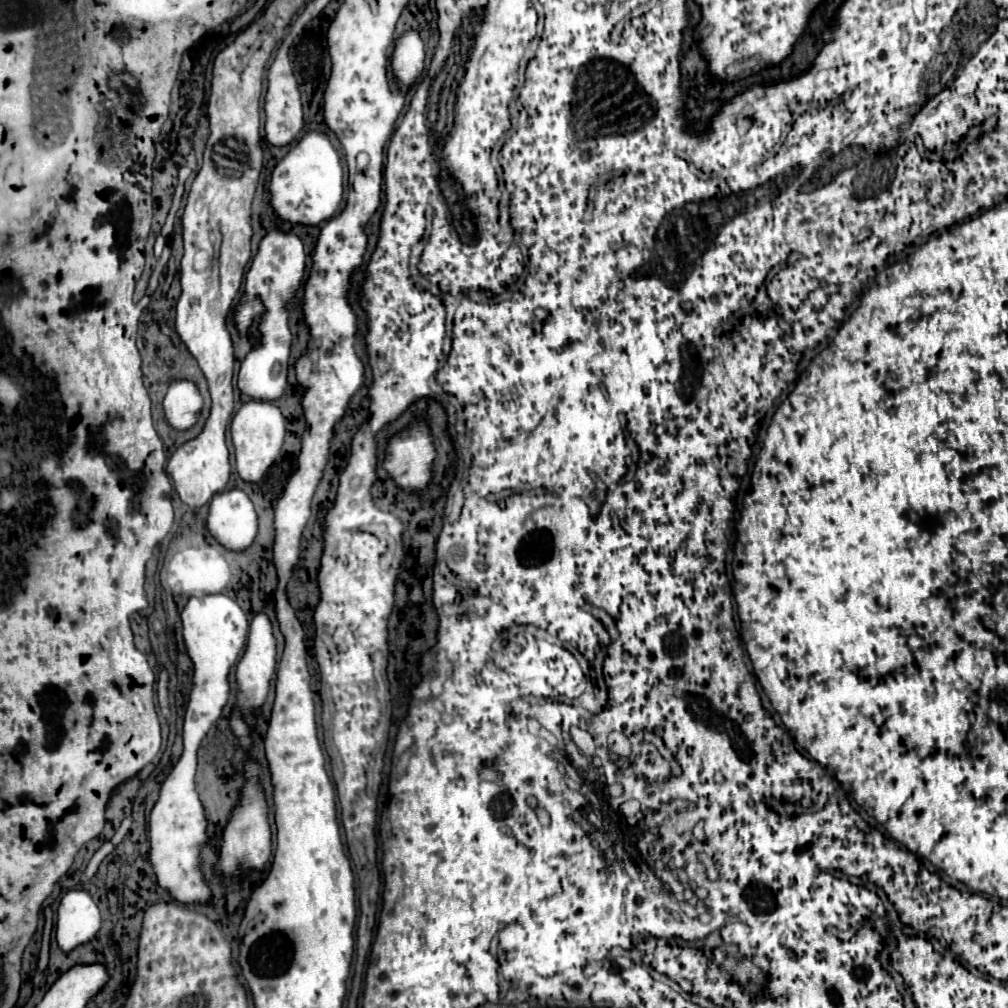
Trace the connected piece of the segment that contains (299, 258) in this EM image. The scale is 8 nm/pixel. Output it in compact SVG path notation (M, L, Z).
M272 230L260 242L258 254L252 260L252 266L246 276L246 286L254 290L254 294L262 300L264 312L260 320L262 334L254 342L254 348L246 354L244 364L240 366L240 390L252 398L260 400L276 400L286 390L288 376L288 356L292 344L292 333L288 326L290 310L288 302L295 296L302 285L306 254L298 236L290 236L282 230Z

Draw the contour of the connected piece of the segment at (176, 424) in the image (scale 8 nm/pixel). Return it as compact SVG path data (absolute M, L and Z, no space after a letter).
M188 380L170 384L168 394L164 398L164 412L172 428L186 430L194 426L200 410L202 410L202 396L196 384Z

